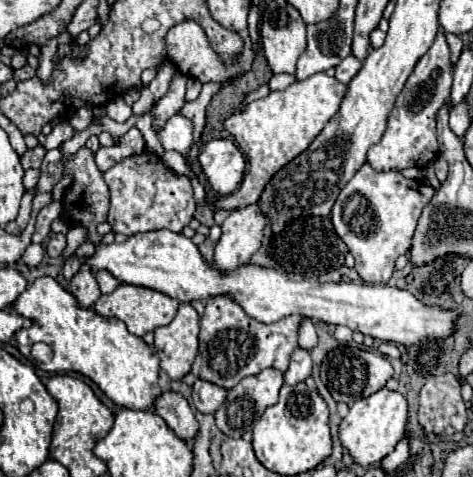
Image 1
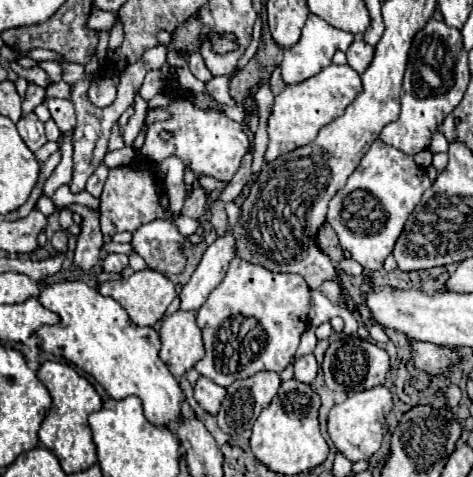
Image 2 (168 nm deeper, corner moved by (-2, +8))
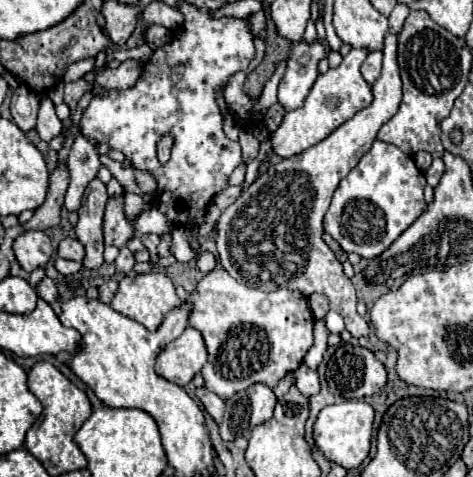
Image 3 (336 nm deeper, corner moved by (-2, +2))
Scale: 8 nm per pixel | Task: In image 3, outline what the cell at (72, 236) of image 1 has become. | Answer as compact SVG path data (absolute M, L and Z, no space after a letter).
M44 276L44 278L34 286L34 290L36 290L36 294L38 294L42 300L46 300L48 304L52 304L52 302L58 298L56 284L54 284L54 280L52 280L50 276Z

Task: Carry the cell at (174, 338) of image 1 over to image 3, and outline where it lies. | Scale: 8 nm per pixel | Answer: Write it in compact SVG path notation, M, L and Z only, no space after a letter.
M186 328L176 340L168 342L156 358L156 372L178 384L188 384L206 364L206 344L198 330Z

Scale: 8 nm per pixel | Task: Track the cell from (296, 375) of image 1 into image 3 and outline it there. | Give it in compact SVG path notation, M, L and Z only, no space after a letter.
M300 364L298 370L294 372L296 376L296 388L304 394L304 396L314 396L320 392L320 380L318 374L314 370L310 370L306 364Z

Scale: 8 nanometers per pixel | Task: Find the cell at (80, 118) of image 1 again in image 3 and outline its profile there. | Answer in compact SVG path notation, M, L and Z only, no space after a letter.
M44 230L22 232L14 240L12 248L14 248L14 256L18 258L18 262L22 264L22 268L26 272L32 272L40 264L46 264L52 254L52 244Z

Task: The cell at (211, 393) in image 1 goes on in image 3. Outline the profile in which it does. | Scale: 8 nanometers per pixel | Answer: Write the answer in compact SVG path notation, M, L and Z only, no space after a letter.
M196 388L196 396L204 404L206 412L214 418L214 422L220 424L222 422L222 414L224 414L224 400L218 394L210 392L208 388Z

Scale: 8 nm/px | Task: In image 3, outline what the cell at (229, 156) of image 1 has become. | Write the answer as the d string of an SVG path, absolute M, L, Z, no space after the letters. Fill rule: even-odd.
M180 6L180 12L184 14L182 30L170 44L158 48L152 54L152 58L144 64L142 76L136 86L130 90L108 90L104 98L92 98L90 106L82 114L80 130L90 140L106 142L114 150L126 154L126 158L132 160L134 168L152 172L160 186L160 194L156 198L156 206L160 208L160 212L164 212L174 226L192 226L204 222L204 206L208 206L210 200L228 186L228 176L242 162L240 144L226 138L222 130L222 116L216 104L216 92L222 90L222 84L228 80L228 76L248 68L250 60L254 58L254 42L246 20L212 20L208 12L192 10L192 6ZM166 132L174 136L174 146L170 160L160 166L156 158L156 144Z

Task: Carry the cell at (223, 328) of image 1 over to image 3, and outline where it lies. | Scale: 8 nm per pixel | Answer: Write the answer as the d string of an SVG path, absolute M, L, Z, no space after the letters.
M222 268L208 272L188 300L194 306L188 324L202 332L208 348L208 362L202 368L204 386L224 400L256 382L276 388L284 374L300 366L312 346L314 316L308 298L298 290L280 288L266 294L236 282Z

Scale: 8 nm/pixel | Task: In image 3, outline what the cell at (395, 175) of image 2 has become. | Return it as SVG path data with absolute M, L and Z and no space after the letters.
M376 140L372 150L360 158L356 168L340 182L324 216L324 230L342 246L364 260L380 256L426 208L426 178L414 160L400 148Z

